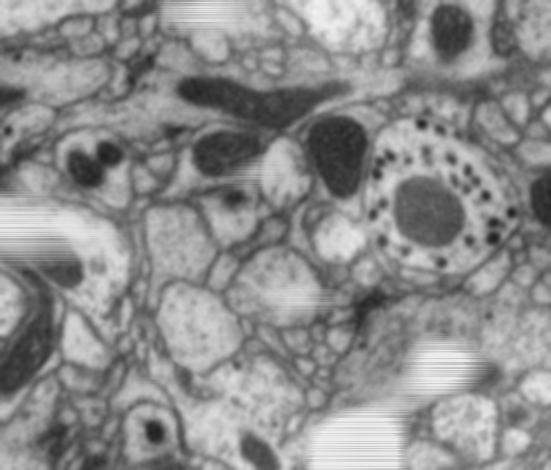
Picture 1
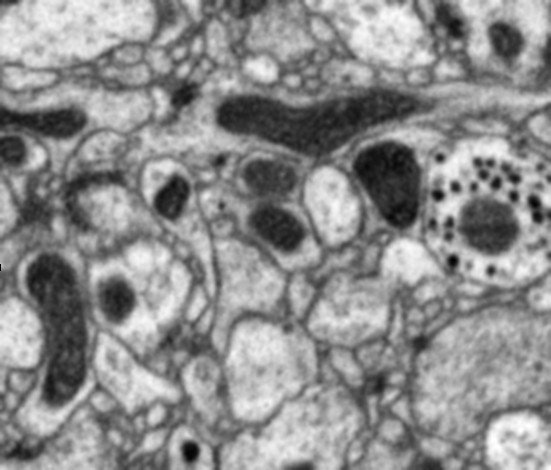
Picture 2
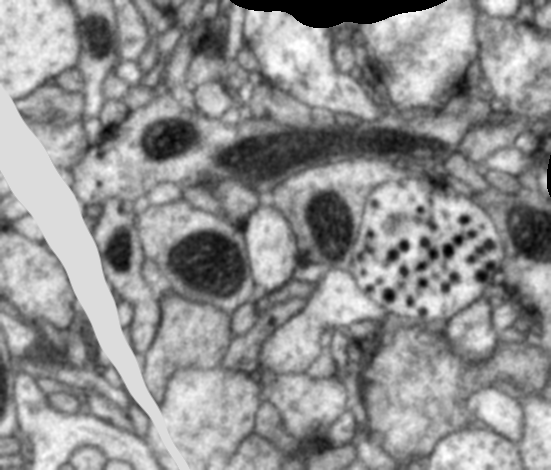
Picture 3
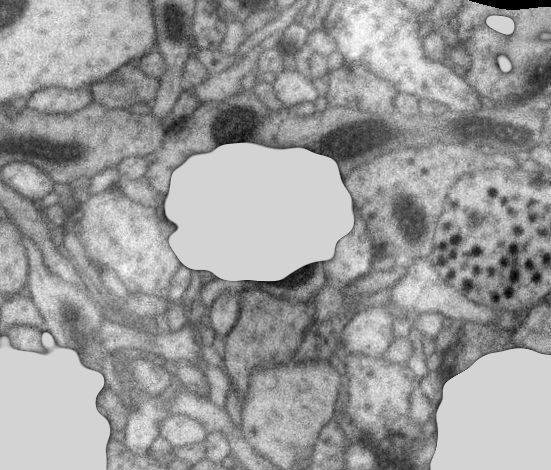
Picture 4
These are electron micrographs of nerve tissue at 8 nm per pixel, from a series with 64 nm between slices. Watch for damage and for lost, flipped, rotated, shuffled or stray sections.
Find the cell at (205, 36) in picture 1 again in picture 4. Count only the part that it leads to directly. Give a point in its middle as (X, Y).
(292, 88)

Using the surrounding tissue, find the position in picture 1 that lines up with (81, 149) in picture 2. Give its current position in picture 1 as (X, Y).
(7, 126)

